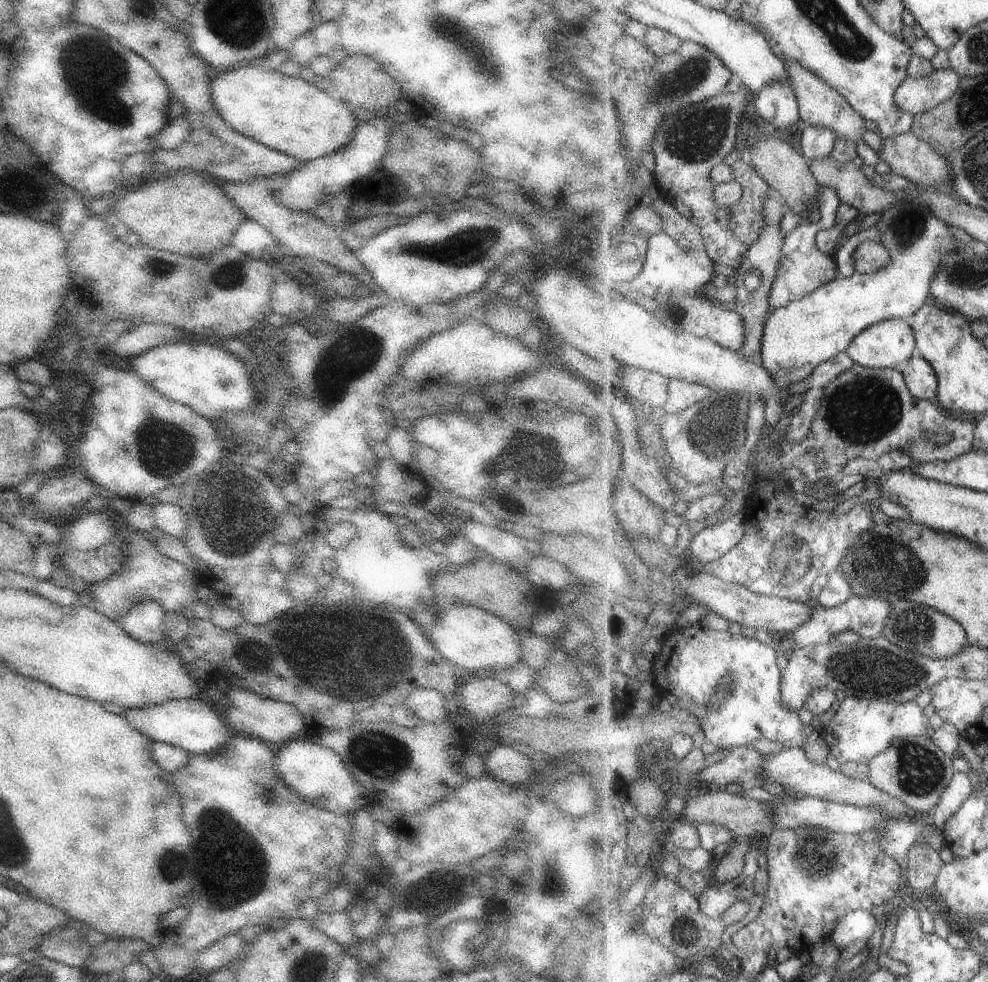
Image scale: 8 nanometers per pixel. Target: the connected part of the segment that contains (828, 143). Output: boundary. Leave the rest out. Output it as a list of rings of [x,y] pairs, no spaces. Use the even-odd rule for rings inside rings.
[[[818,125],[810,126],[804,130],[801,138],[802,152],[810,160],[820,160],[834,152],[836,142],[838,142],[836,130]]]

